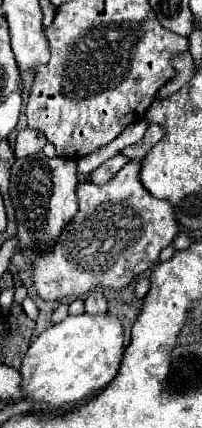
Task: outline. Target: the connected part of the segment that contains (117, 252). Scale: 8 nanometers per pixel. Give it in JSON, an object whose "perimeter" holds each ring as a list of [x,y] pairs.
{"perimeter":[[[129,161],[105,185],[79,185],[79,211],[75,219],[63,229],[59,247],[51,247],[51,251],[31,251],[31,281],[43,301],[63,301],[67,297],[79,297],[97,287],[111,287],[115,291],[121,291],[139,273],[151,269],[157,263],[161,249],[173,243],[177,235],[173,209],[167,201],[153,199],[149,193],[145,193],[145,187],[139,181],[139,165],[141,161]]]}

